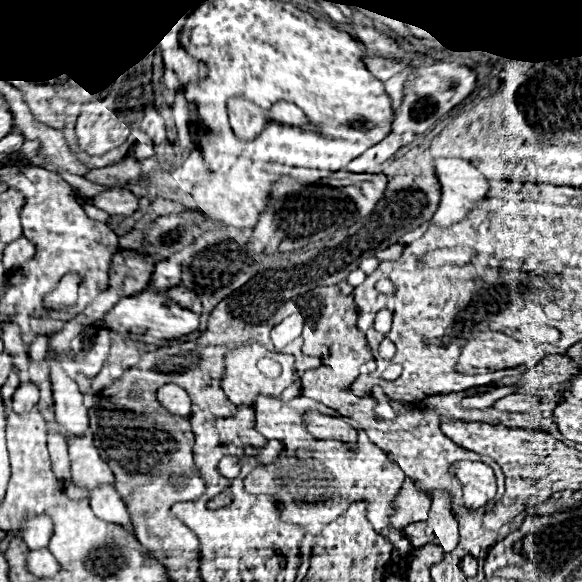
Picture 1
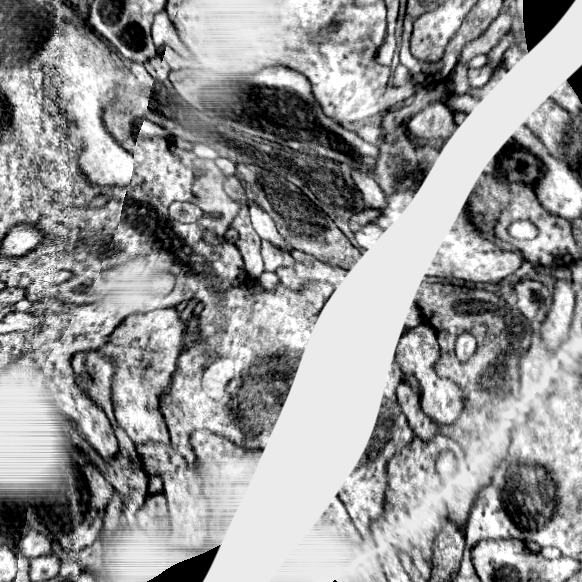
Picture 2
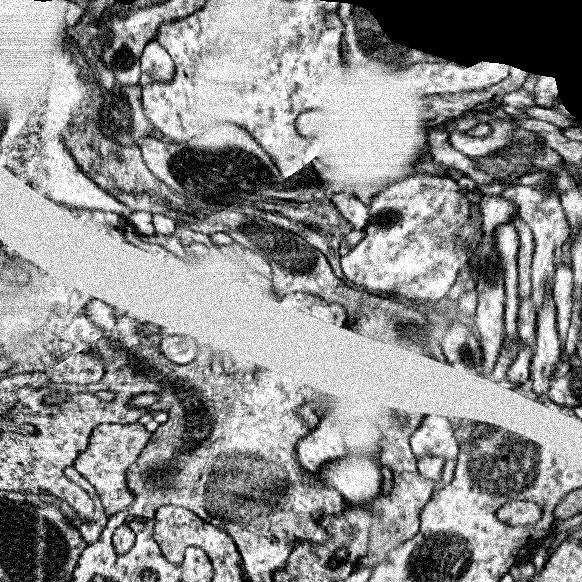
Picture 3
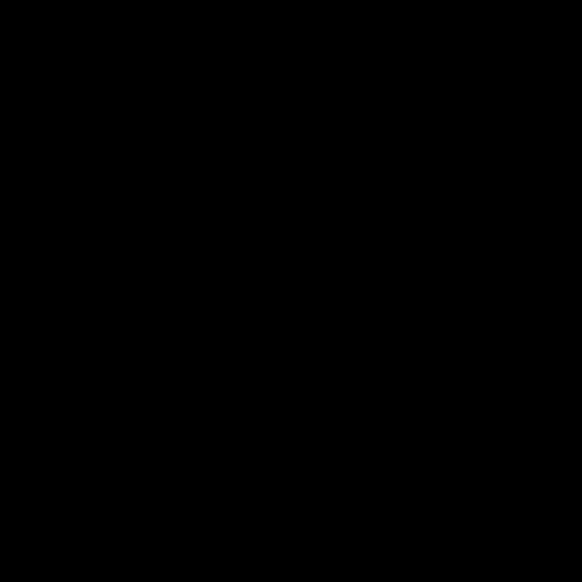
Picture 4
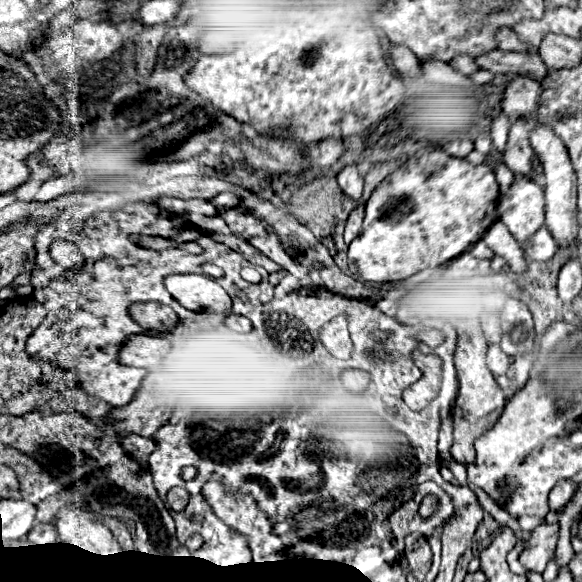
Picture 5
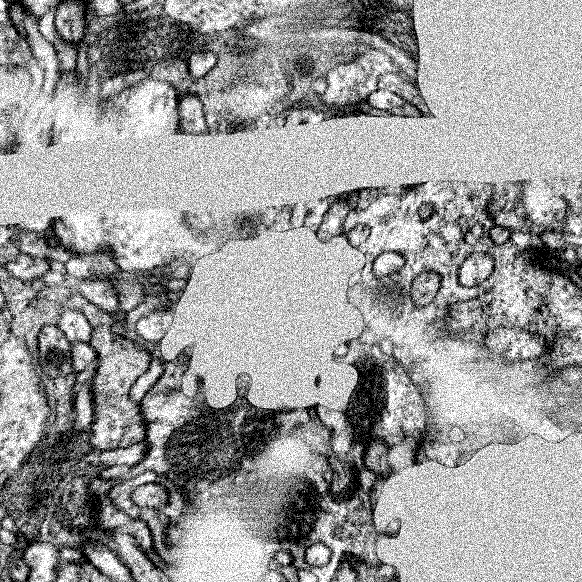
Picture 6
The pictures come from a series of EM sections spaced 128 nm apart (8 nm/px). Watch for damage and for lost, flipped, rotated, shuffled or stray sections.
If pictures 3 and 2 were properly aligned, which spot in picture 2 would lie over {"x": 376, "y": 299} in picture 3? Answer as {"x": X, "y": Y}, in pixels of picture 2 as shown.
{"x": 452, "y": 284}

